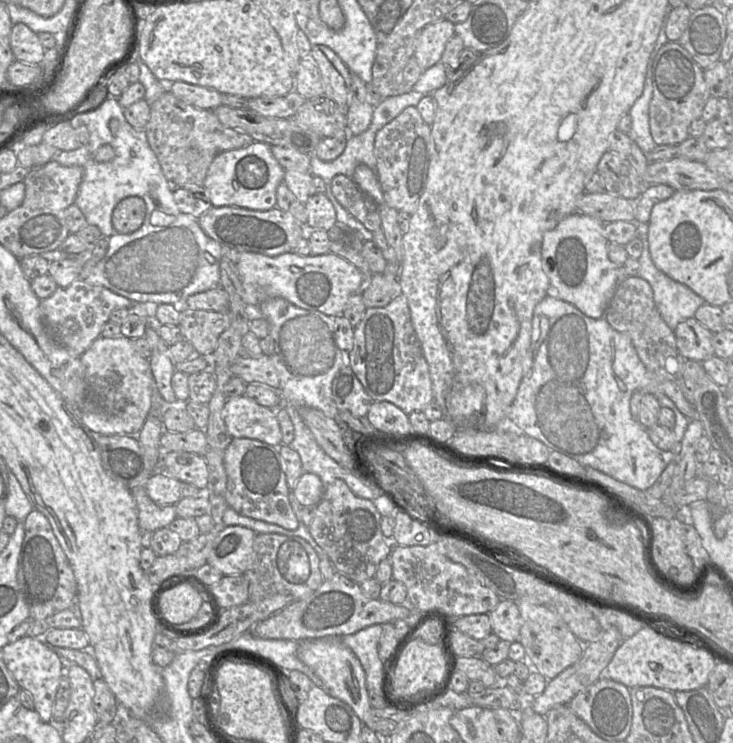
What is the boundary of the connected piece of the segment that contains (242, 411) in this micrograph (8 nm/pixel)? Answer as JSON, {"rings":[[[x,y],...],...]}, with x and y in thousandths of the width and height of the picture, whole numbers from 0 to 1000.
{"rings":[[[333,532],[310,538],[304,565],[317,591],[348,591],[374,602],[385,598],[385,581],[374,550],[356,546]]]}

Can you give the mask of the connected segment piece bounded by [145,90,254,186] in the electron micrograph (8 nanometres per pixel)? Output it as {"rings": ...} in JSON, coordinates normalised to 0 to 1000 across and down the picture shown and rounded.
{"rings":[[[231,121],[205,141],[198,178],[224,237],[236,250],[277,250],[285,223],[297,207],[336,198],[347,190],[338,179],[306,170],[291,148],[255,140]]]}

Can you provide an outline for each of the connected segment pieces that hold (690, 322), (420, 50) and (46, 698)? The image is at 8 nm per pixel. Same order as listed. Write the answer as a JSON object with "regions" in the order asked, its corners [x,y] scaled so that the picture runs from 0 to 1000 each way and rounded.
{"regions":[[[[947,427],[926,435],[920,448],[924,468],[935,483],[960,487],[975,478],[971,464],[974,448]]],[[[606,24],[573,42],[566,55],[565,78],[577,96],[600,83],[610,57],[621,47],[619,35]]],[[[33,855],[22,863],[7,868],[3,873],[4,890],[27,927],[38,930],[46,943],[46,954],[57,970],[67,972],[71,966],[71,953],[85,910],[85,891],[63,864],[44,856]]]]}

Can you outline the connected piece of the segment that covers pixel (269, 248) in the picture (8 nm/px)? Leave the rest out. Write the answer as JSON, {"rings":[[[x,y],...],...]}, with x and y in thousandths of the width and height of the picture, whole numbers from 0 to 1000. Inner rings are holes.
{"rings":[[[291,277],[270,293],[270,300],[285,319],[306,331],[325,339],[347,339],[370,346],[400,339],[409,322],[419,315],[413,303],[378,277],[364,284]]]}

